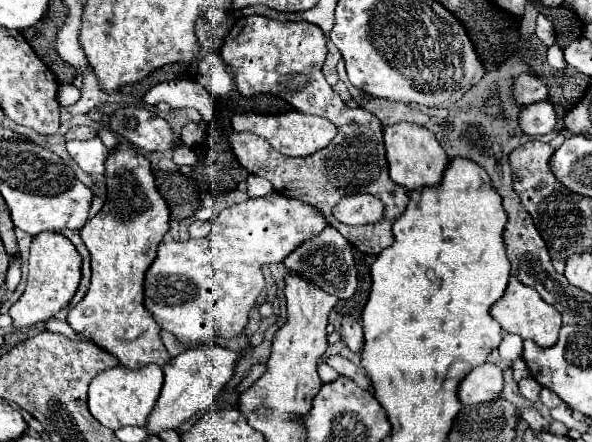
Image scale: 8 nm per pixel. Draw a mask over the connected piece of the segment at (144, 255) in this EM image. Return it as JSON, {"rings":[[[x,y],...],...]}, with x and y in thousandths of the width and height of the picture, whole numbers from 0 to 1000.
{"rings":[[[204,326],[184,348],[177,403],[181,457],[171,480],[133,520],[154,570],[154,647],[144,674],[117,701],[113,729],[123,747],[198,805],[215,833],[242,833],[248,824],[279,828],[289,805],[269,760],[272,738],[242,688],[242,638],[245,615],[262,588],[265,557],[285,520],[285,471],[262,425],[252,367],[235,353],[221,326]]]}

